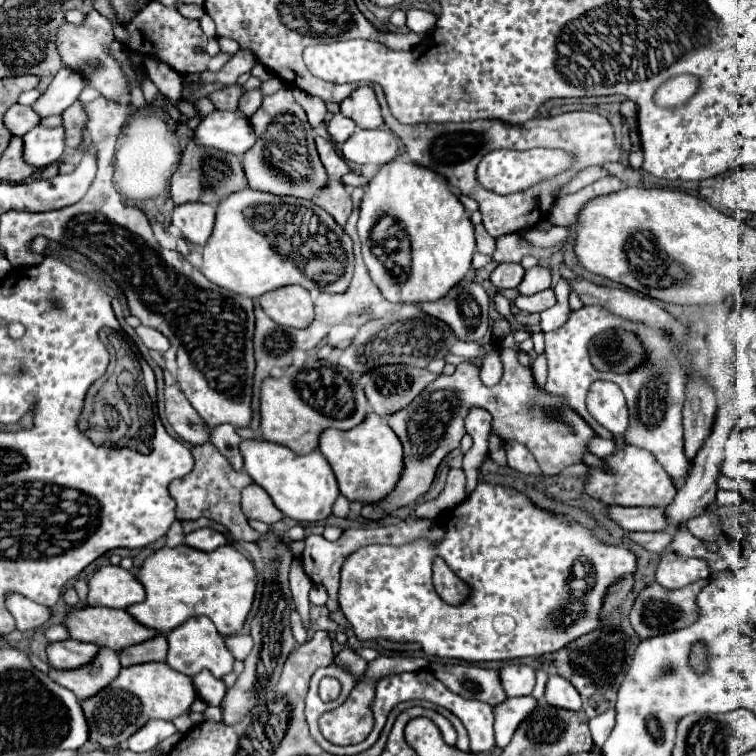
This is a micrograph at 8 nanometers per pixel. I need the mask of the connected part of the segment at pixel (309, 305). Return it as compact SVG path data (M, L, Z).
M283 286L259 298L267 316L283 326L307 328L313 320L313 300L303 286Z

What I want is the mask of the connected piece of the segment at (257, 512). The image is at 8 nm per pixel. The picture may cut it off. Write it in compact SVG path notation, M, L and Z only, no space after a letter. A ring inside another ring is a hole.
M249 484L243 490L243 498L241 498L241 506L243 506L243 514L247 518L253 520L261 520L265 524L273 524L277 520L283 518L283 514L277 510L277 506L273 504L273 500L265 494L265 490L257 484Z

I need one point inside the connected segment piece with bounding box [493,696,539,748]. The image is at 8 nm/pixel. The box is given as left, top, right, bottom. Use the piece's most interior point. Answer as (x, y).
(508, 715)

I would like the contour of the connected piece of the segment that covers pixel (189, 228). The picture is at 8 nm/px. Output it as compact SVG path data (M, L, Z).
M187 202L173 208L173 224L193 244L205 244L215 222L215 206L201 202Z

